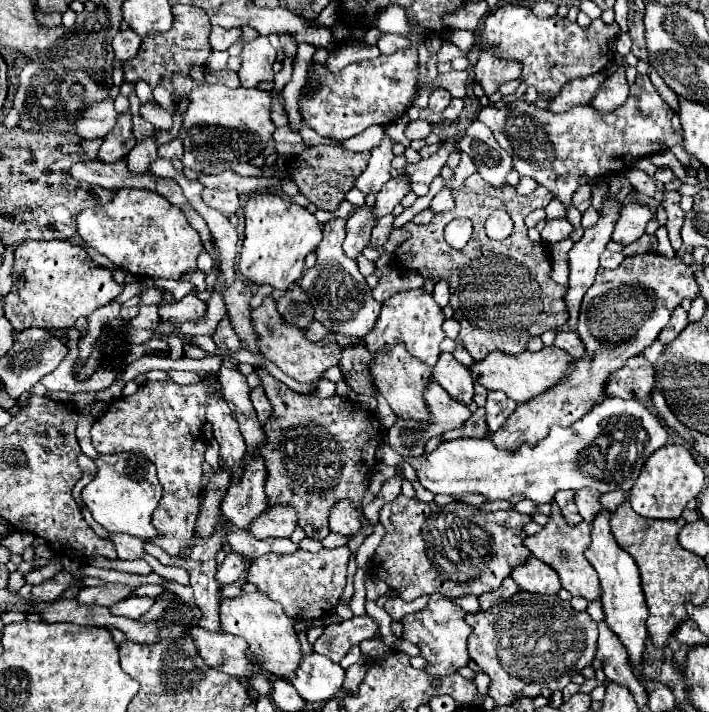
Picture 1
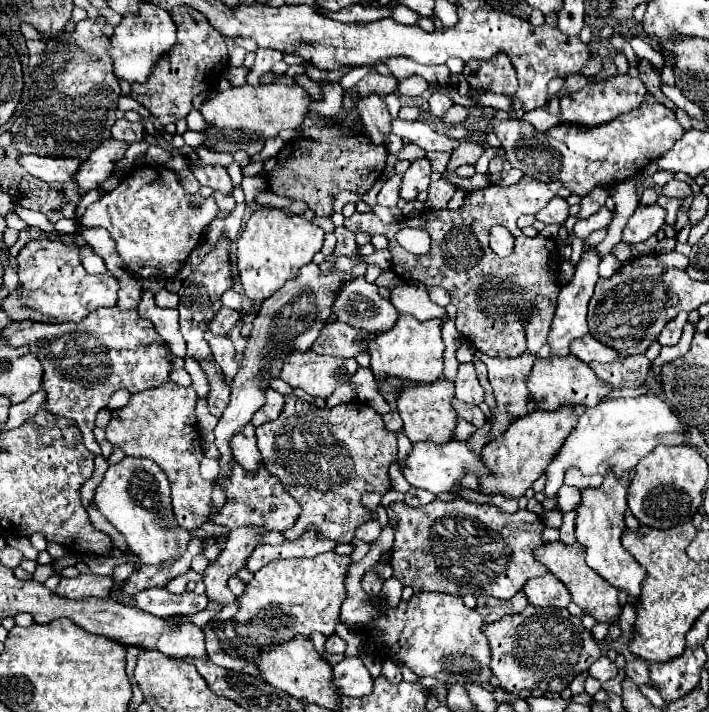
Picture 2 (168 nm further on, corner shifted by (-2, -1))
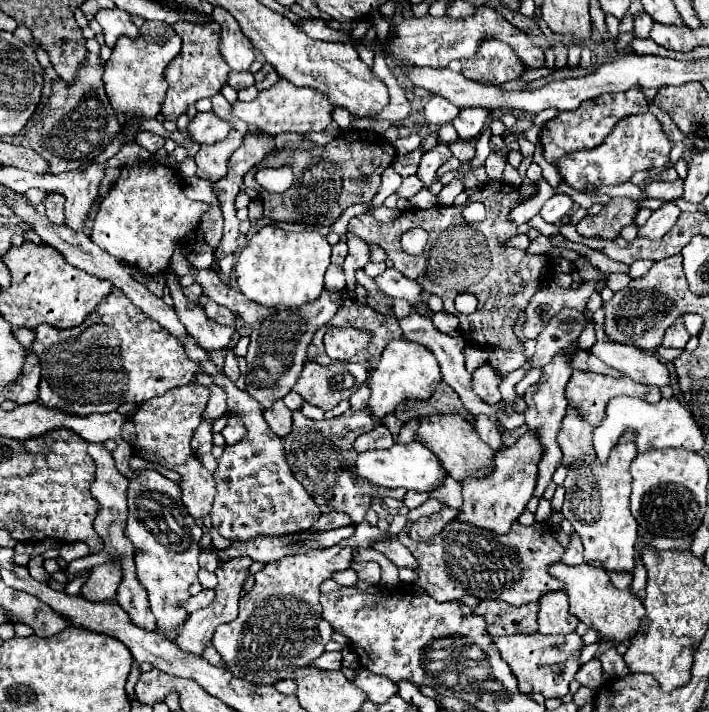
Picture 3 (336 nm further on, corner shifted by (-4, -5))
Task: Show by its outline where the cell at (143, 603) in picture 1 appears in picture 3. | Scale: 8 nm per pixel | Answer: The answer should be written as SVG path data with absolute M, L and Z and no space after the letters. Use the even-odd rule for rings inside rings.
M202 589L198 595L194 595L186 601L184 609L188 609L188 613L192 613L192 611L198 611L202 607L208 607L212 601L214 601L214 589Z

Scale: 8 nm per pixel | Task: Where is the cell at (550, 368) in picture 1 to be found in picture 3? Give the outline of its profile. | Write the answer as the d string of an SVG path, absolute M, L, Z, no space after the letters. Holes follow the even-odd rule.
M574 371L566 389L566 397L570 405L576 405L584 419L592 425L600 425L606 417L606 405L616 395L632 395L644 401L660 401L662 391L654 385L642 385L632 381L630 377L610 377L586 371Z

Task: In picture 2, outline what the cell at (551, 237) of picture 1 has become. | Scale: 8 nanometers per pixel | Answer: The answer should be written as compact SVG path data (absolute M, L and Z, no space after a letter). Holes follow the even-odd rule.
M556 195L542 211L536 213L536 219L546 225L564 225L568 219L568 203L560 195Z

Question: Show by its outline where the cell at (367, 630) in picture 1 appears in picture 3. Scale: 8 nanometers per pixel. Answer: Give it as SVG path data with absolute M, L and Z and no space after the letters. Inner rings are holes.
M324 653L322 657L312 661L312 667L320 671L340 671L342 669L342 653Z

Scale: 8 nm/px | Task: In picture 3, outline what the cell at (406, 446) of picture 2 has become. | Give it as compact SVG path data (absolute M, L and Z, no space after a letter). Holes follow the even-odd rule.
M416 419L406 421L406 425L404 425L402 431L400 431L400 443L410 443L410 441L414 439L414 435L416 435L416 431L418 431L418 423L420 423L420 421L416 421Z

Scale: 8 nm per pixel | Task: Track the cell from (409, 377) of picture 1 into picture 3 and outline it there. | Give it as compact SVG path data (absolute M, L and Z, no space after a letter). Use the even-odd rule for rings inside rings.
M460 415L422 417L416 437L422 439L434 455L438 455L448 475L456 481L464 481L466 477L486 477L494 469L494 451L480 439L474 425L464 421Z

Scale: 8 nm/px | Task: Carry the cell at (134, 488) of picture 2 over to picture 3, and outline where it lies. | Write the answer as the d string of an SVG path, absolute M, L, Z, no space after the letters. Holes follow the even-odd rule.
M140 471L138 475L140 477L130 481L128 489L130 517L126 523L126 537L134 543L136 577L148 593L150 609L156 615L156 625L158 629L170 633L188 617L188 611L180 605L190 597L188 587L198 581L198 541L202 537L202 529L184 507L180 485L172 483L158 471Z

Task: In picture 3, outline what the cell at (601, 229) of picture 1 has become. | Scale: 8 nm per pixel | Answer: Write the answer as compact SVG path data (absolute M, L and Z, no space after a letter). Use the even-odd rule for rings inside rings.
M560 353L556 355L546 367L542 367L542 377L540 381L530 387L524 395L524 401L528 405L528 411L524 413L526 415L526 425L528 425L528 431L536 433L540 445L542 445L542 459L538 463L538 481L536 481L536 489L534 489L534 497L542 497L542 493L546 491L548 483L552 481L552 475L554 471L558 469L558 465L562 463L562 451L558 447L558 441L556 441L556 435L558 435L558 429L560 429L560 421L564 419L564 413L566 413L566 407L568 407L568 401L566 401L566 383L570 381L570 375L572 375L572 369L568 365L568 353Z

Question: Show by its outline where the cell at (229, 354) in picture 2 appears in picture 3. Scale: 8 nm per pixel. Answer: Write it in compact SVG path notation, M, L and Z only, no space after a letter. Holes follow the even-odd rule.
M174 275L166 277L166 283L170 287L170 295L174 299L174 311L178 313L182 325L188 329L192 337L196 337L196 343L204 349L220 349L230 343L232 335L236 333L236 327L220 325L212 321L204 307L198 301L190 301L184 297L182 287L178 285L178 279Z

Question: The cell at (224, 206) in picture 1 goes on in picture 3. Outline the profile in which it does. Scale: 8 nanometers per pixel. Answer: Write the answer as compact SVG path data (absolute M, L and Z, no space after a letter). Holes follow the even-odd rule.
M232 129L226 139L212 143L212 145L200 145L198 153L194 155L194 161L198 165L198 177L208 181L218 181L226 175L226 163L228 157L242 145L242 133Z

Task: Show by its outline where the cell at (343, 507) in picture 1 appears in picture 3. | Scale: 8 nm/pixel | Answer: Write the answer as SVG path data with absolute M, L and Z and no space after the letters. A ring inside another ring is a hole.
M388 539L388 541L378 541L374 545L376 551L384 553L396 567L406 567L406 569L416 569L418 561L414 559L414 555L398 541L398 539Z

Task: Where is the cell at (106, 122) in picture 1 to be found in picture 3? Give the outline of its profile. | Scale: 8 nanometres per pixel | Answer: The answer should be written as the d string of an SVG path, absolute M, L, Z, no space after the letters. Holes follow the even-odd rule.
M140 131L138 135L136 135L136 143L138 145L142 145L144 149L148 149L150 153L156 153L158 149L162 149L164 147L164 137L160 137L160 135L154 135L154 133L150 133L150 131Z

